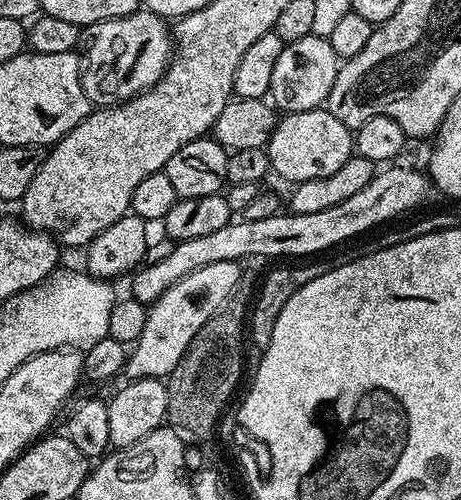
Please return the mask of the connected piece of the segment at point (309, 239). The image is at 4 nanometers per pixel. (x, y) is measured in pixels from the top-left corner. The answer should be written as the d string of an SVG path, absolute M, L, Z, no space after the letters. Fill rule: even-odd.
M383 167L376 172L374 179L368 183L362 191L357 191L357 195L345 199L345 203L337 203L337 207L328 207L325 211L316 211L313 215L301 215L290 211L280 211L275 217L269 219L233 219L225 227L204 235L197 239L185 239L176 243L173 251L159 263L144 264L130 278L130 296L142 305L150 307L155 300L173 283L185 279L193 271L205 267L209 263L221 263L222 261L239 261L247 257L250 253L256 253L259 257L283 257L279 259L311 259L314 253L323 253L326 249L331 249L334 245L339 245L342 241L351 241L354 237L359 237L362 233L367 233L370 229L375 229L378 225L383 225L386 221L391 221L394 217L399 217L402 213L407 213L410 209L415 209L427 197L427 185L429 189L429 177L426 172L418 173L415 169L391 169L395 167Z

